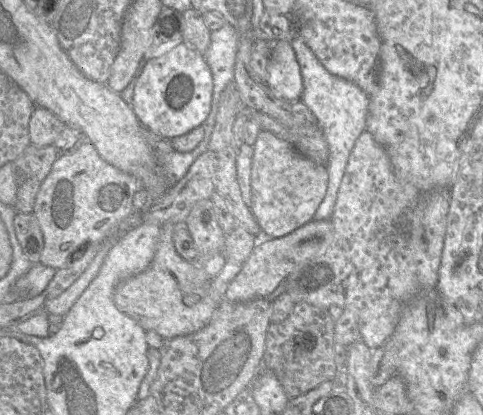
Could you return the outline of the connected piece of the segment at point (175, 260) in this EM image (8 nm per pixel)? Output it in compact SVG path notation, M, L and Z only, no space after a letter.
M176 225L161 226L160 239L151 264L142 272L121 281L114 290L113 300L119 311L133 318L143 329L158 333L165 340L194 333L203 328L213 316L220 302L211 297L210 278L202 268L179 256L173 241Z

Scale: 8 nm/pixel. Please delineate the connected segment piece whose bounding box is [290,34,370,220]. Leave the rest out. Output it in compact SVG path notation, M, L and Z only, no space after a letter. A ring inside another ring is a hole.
M293 35L290 39L290 44L296 54L303 78L301 101L307 105L316 117L329 144L330 154L326 164L328 171L327 190L313 217L314 220L329 219L334 209L349 155L358 137L366 130L370 102L369 95L355 83L331 74L300 35Z

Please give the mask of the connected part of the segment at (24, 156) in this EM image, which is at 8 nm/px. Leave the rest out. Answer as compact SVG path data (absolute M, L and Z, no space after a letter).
M30 144L13 161L17 196L13 208L17 213L32 214L39 188L59 153L54 145L38 147Z

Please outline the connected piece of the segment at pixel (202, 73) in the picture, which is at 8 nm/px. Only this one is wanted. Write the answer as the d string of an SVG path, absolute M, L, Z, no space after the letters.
M181 42L161 57L147 61L134 88L132 109L146 129L173 139L203 125L211 110L212 95L213 77L204 55Z

